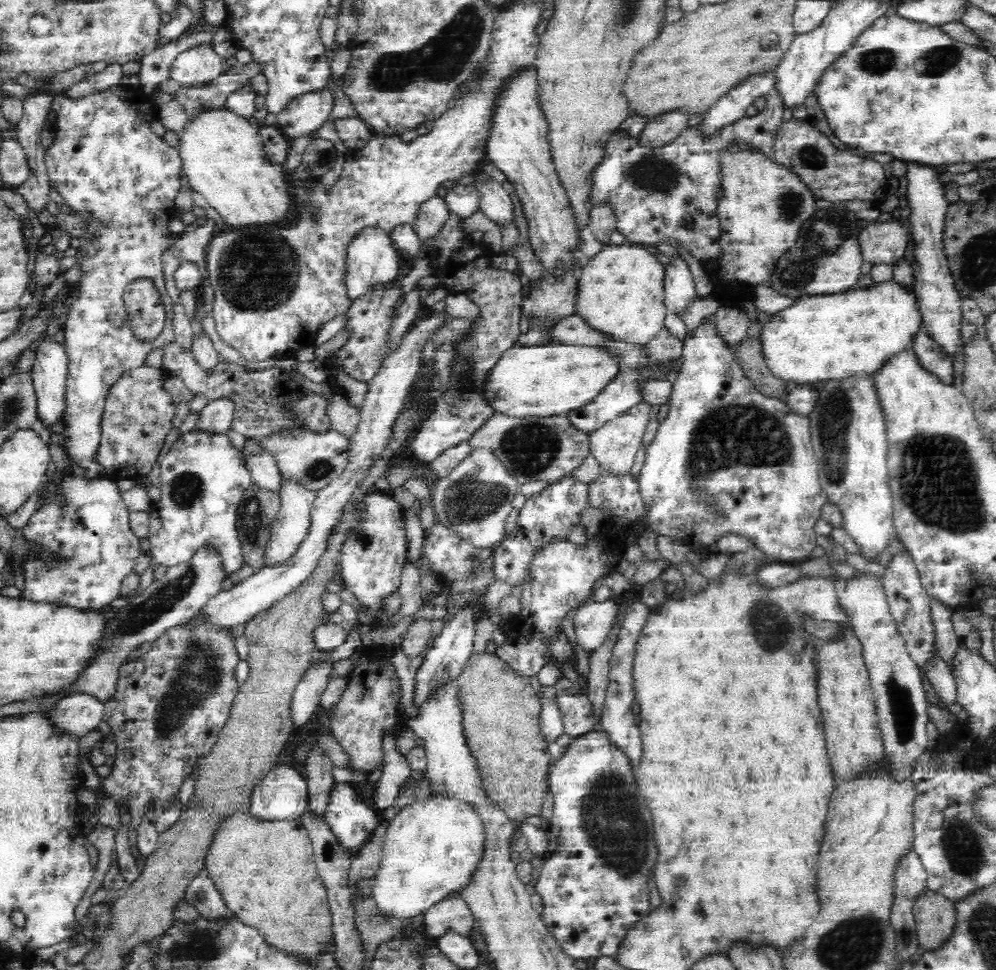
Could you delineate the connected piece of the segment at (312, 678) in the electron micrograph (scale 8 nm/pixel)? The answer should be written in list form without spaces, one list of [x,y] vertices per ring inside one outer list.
[[[322,663],[314,665],[295,686],[288,706],[292,732],[308,724],[310,716],[316,712],[316,706],[320,704],[320,696],[329,682],[327,677],[331,674],[330,668],[330,665],[322,665]]]

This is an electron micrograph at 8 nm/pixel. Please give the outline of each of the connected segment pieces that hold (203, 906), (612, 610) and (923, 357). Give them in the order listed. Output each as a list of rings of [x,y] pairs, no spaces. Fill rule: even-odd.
[[[205,869],[190,882],[185,896],[188,901],[192,901],[198,913],[206,917],[218,917],[229,912],[220,892]]]
[[[614,597],[604,602],[592,601],[577,610],[573,618],[574,632],[578,646],[586,650],[586,656],[592,656],[604,644],[618,611],[618,601]]]
[[[917,330],[913,336],[913,349],[924,368],[936,373],[944,383],[953,383],[952,354],[946,352],[944,347],[931,337],[928,330]]]

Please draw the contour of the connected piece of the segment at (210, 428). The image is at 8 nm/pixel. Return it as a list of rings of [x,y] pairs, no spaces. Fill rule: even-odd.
[[[210,401],[209,404],[198,412],[198,420],[194,432],[204,432],[205,434],[225,434],[232,429],[233,411],[235,408],[228,401]]]

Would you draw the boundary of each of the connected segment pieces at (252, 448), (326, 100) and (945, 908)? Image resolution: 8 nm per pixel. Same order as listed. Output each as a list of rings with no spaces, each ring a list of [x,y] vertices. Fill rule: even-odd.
[[[250,441],[245,443],[244,450],[245,467],[251,473],[253,483],[258,488],[280,494],[283,478],[278,471],[276,462]]]
[[[330,89],[303,93],[292,98],[278,114],[276,126],[290,141],[319,129],[332,112],[334,96]]]
[[[926,888],[914,898],[913,917],[919,946],[926,951],[940,947],[952,935],[955,904],[941,891]]]

